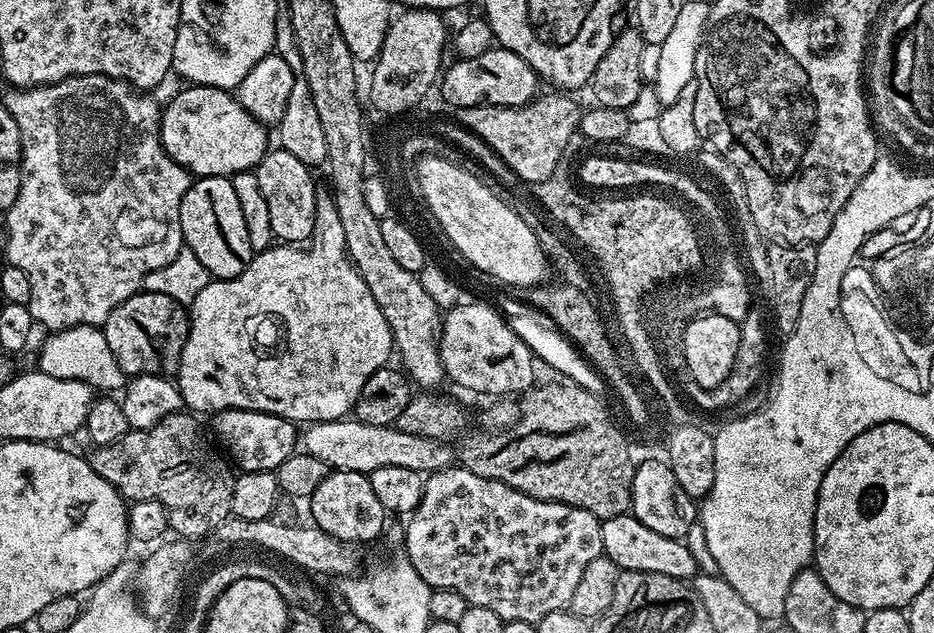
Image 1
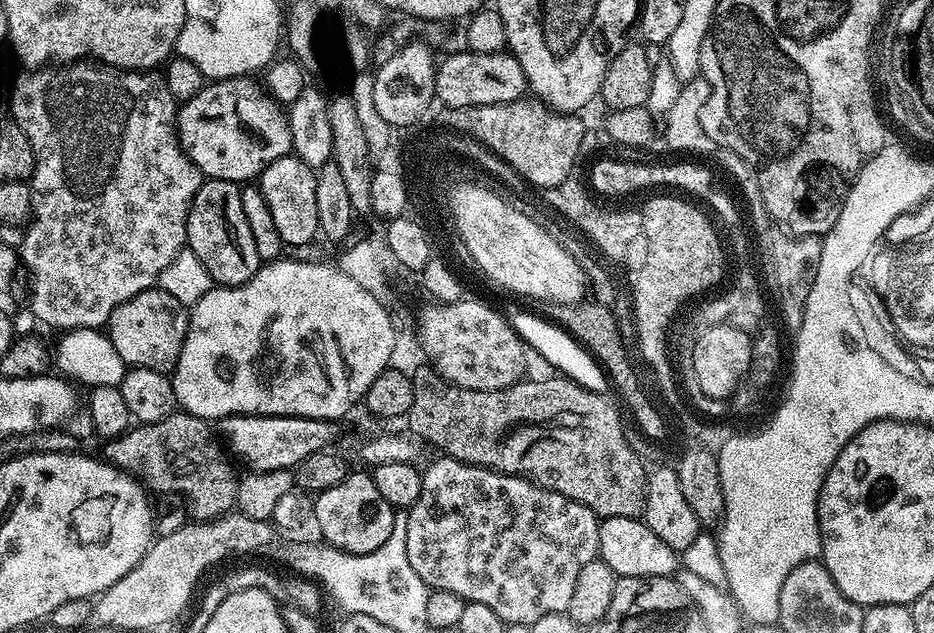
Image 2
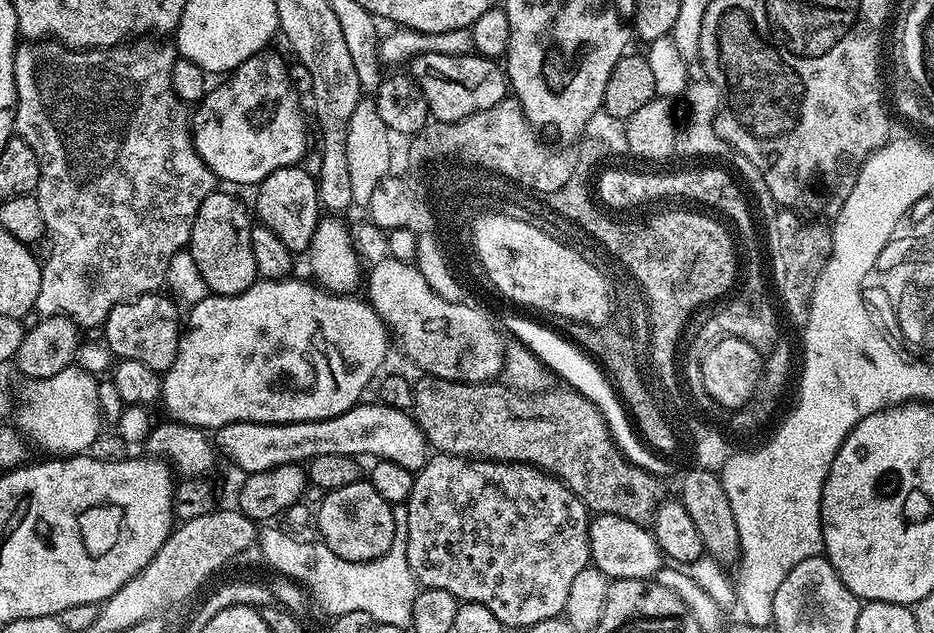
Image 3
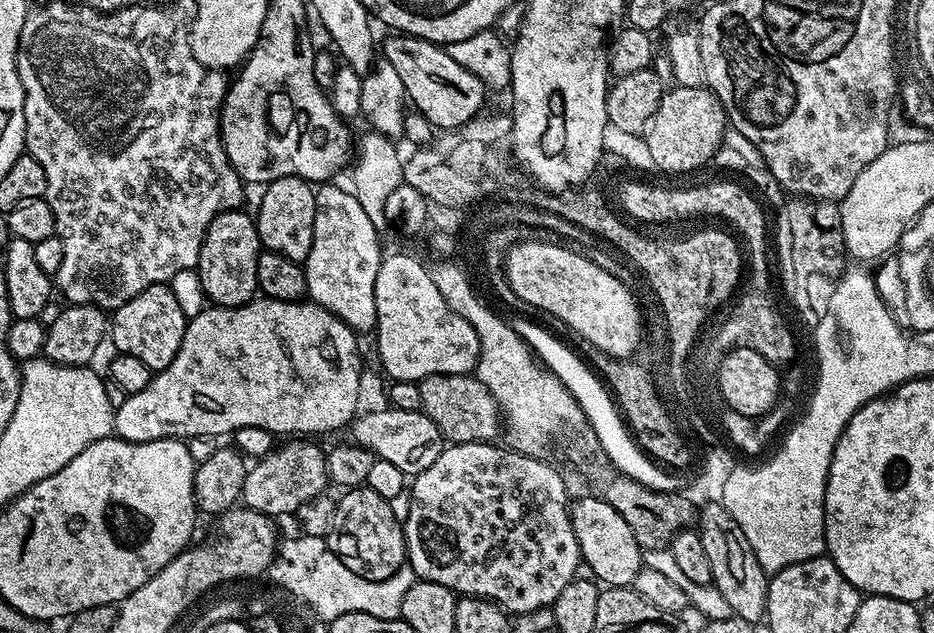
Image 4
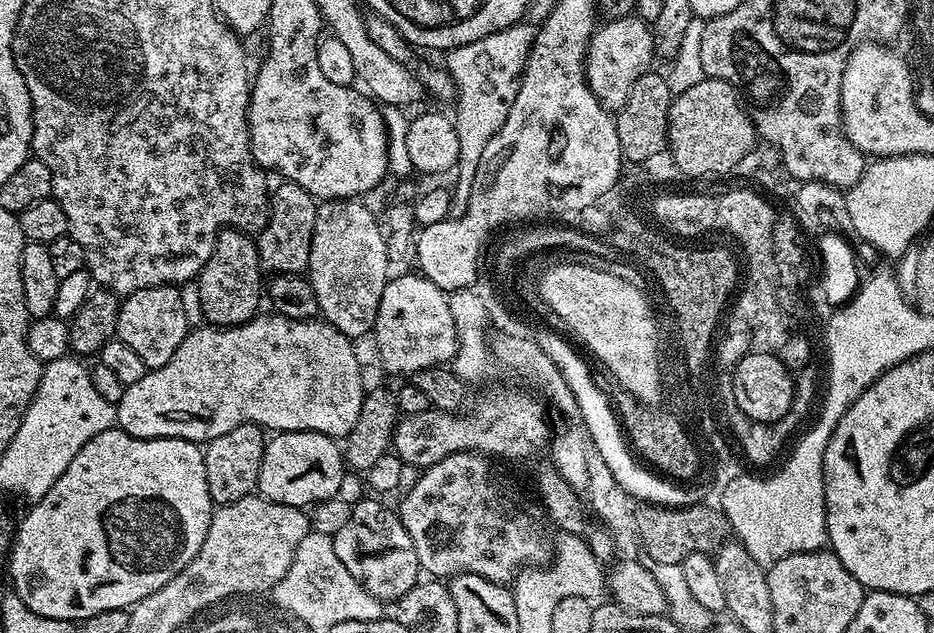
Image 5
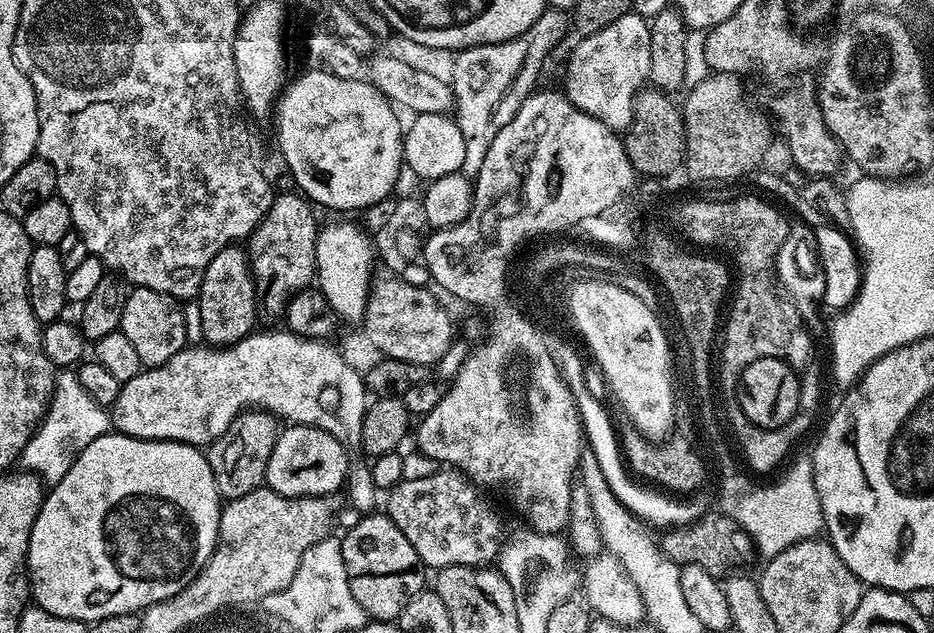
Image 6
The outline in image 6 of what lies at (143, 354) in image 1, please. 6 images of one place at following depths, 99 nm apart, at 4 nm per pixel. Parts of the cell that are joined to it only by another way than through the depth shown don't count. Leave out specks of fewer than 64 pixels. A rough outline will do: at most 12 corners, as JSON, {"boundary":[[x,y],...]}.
{"boundary":[[133,287],[119,331],[144,368],[188,344],[181,301]]}

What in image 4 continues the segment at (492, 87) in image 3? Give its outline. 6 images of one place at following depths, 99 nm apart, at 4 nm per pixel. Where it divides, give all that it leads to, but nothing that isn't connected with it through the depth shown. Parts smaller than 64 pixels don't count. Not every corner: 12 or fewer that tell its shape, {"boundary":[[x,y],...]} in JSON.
{"boundary":[[388,34],[382,58],[433,129],[481,115],[486,87],[444,46]]}

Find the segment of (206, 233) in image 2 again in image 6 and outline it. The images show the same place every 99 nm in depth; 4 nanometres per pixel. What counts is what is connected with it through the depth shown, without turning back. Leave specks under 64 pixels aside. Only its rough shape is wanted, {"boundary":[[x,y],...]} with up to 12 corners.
{"boundary":[[243,247],[206,266],[198,303],[205,345],[231,346],[258,321]]}

